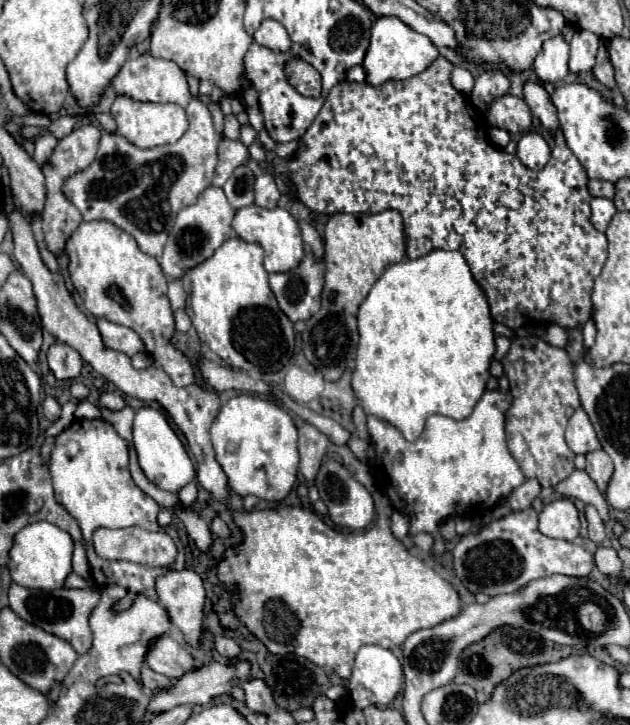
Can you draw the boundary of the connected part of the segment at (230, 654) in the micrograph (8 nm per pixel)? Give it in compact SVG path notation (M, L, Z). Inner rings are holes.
M218 636L218 638L214 640L214 646L216 646L216 650L218 650L222 656L226 656L226 658L236 658L236 656L240 654L240 646L238 646L232 638L228 638L228 636Z

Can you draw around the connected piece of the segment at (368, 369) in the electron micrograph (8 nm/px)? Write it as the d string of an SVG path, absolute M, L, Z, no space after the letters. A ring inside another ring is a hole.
M432 250L422 258L390 264L370 288L356 318L360 340L350 384L368 416L392 424L408 442L414 442L420 438L428 416L442 414L460 420L474 410L490 378L488 368L496 348L488 300L458 250Z

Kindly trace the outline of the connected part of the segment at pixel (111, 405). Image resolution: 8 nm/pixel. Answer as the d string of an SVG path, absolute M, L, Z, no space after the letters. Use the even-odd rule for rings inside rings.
M102 392L100 394L100 406L108 408L108 410L122 410L126 404L124 404L122 396L118 396L114 392Z

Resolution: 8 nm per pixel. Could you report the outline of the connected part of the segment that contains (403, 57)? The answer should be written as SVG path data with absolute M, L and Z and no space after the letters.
M388 16L388 18L378 18L374 22L370 46L366 50L366 58L364 58L362 66L366 72L366 82L370 86L382 86L390 80L406 80L414 74L424 72L436 58L438 58L438 50L430 42L430 38L414 32L402 20Z

